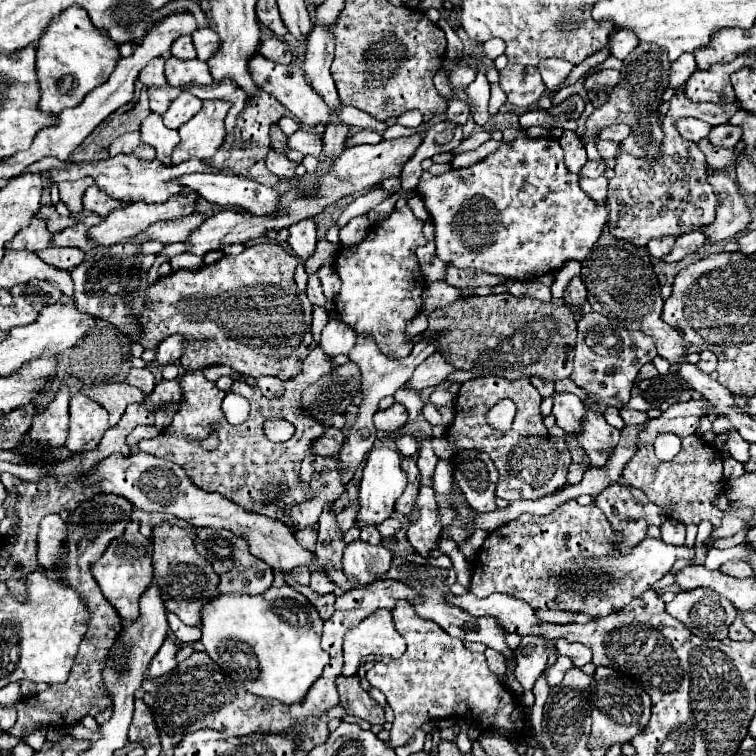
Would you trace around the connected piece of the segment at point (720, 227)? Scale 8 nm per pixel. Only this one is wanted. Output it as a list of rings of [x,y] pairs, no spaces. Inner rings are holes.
[[[712,173],[708,175],[708,181],[718,197],[718,211],[714,225],[706,225],[702,227],[702,231],[706,233],[708,243],[718,243],[732,239],[750,223],[750,209],[738,185],[730,179],[730,175]]]

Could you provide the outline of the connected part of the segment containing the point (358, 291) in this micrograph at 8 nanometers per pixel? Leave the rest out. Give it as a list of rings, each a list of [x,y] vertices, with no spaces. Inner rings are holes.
[[[410,207],[394,209],[388,219],[374,225],[366,239],[352,247],[342,247],[336,257],[336,273],[342,279],[342,289],[334,299],[340,321],[356,333],[374,337],[386,357],[402,359],[412,351],[412,341],[404,337],[406,321],[422,309],[424,277],[416,259],[416,247],[424,245],[422,221],[414,217]]]

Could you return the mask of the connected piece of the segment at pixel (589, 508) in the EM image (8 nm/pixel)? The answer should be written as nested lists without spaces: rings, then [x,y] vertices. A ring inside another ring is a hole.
[[[572,499],[562,503],[550,515],[540,517],[532,513],[522,513],[518,519],[504,523],[486,535],[476,557],[468,589],[478,599],[484,599],[492,593],[506,593],[530,603],[534,609],[560,609],[570,613],[586,613],[592,619],[600,619],[622,609],[622,605],[628,605],[634,597],[650,589],[656,581],[670,573],[672,565],[678,559],[696,559],[696,545],[668,545],[662,539],[652,537],[644,537],[644,541],[634,545],[630,553],[618,553],[614,551],[616,537],[618,533],[610,529],[610,521],[606,521],[606,515],[594,503],[582,507]]]

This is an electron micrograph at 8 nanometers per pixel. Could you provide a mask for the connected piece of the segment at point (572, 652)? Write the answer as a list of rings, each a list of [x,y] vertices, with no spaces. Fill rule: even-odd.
[[[558,639],[558,641],[556,641],[556,649],[558,649],[560,655],[570,657],[576,667],[582,667],[582,665],[586,665],[586,663],[592,661],[592,653],[590,653],[590,649],[584,647],[584,645],[576,645],[576,643],[570,643],[570,641],[566,641],[566,639]]]

